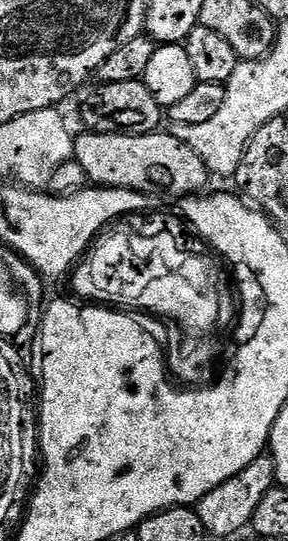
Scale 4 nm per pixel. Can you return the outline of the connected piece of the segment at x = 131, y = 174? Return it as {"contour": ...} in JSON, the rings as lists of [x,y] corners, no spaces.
{"contour":[[[86,131],[74,140],[75,164],[82,166],[91,184],[100,187],[119,187],[139,191],[141,195],[186,197],[207,190],[206,182],[212,179],[204,161],[184,141],[176,136],[153,131],[147,135],[117,135]]]}

